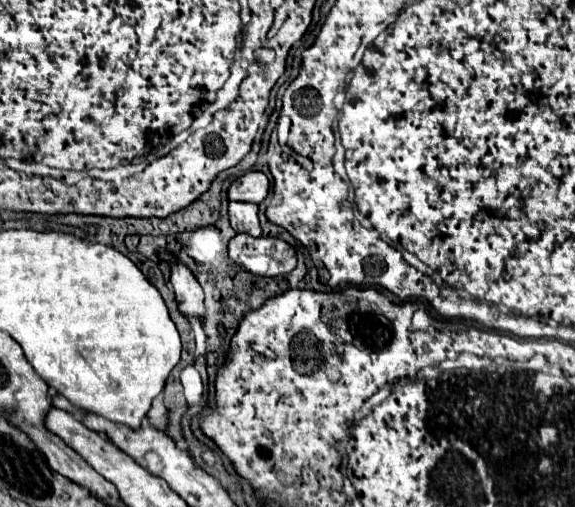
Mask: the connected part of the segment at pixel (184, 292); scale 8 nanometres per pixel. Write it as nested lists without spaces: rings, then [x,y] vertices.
[[[162,251],[160,257],[164,261],[170,263],[172,267],[172,289],[174,289],[174,299],[178,303],[178,311],[188,319],[188,317],[196,317],[198,321],[204,319],[206,315],[206,307],[204,307],[204,291],[200,287],[200,283],[196,281],[196,277],[192,275],[192,271],[176,261],[176,257],[168,251]]]

